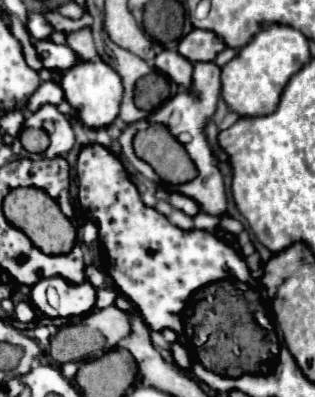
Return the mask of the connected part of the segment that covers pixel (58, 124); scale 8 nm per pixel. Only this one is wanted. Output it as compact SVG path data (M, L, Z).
M42 106L38 112L34 112L26 122L26 126L38 126L46 130L50 136L50 146L44 152L44 158L54 158L54 156L66 156L72 146L74 146L74 132L70 122L62 112L58 112L56 106Z

